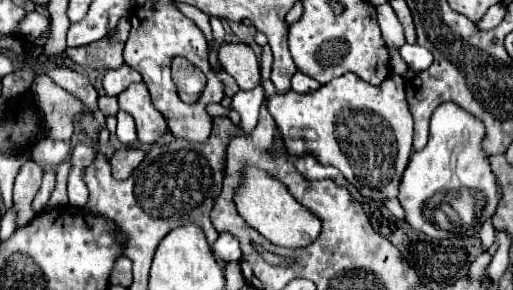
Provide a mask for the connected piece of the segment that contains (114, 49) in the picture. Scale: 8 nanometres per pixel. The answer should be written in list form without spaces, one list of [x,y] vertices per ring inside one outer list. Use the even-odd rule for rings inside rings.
[[[126,17],[120,19],[116,31],[106,35],[102,41],[90,43],[78,49],[66,49],[66,57],[80,65],[80,67],[94,67],[94,69],[118,69],[124,65],[122,49],[130,33],[130,21]]]

